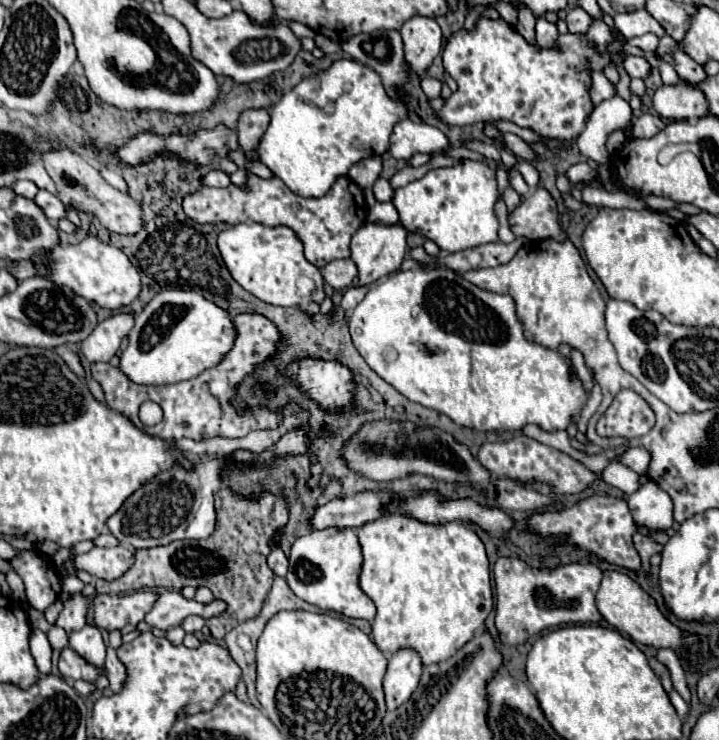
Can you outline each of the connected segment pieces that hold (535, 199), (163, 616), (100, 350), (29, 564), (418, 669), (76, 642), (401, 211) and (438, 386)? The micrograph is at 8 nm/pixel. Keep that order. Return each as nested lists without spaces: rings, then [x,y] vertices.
[[[536,188],[522,200],[520,208],[510,214],[510,228],[514,236],[528,240],[568,240],[568,234],[558,224],[558,204],[546,188]]]
[[[160,592],[158,600],[154,602],[154,608],[150,608],[150,612],[146,614],[144,622],[150,628],[160,628],[160,630],[170,630],[174,626],[180,626],[182,620],[190,614],[200,614],[204,618],[210,616],[218,616],[226,610],[226,604],[220,600],[214,600],[212,604],[204,606],[198,604],[196,600],[186,600],[182,594],[178,592]]]
[[[114,314],[100,322],[94,332],[80,342],[80,354],[90,362],[110,362],[112,356],[116,356],[122,338],[130,332],[134,326],[132,314]]]
[[[34,550],[20,552],[14,560],[10,560],[16,572],[22,572],[22,580],[26,586],[26,598],[30,606],[36,610],[46,610],[52,602],[58,600],[60,594],[60,578],[56,570]]]
[[[400,648],[388,660],[388,670],[384,674],[384,696],[386,708],[396,710],[402,706],[412,692],[418,688],[422,676],[422,662],[418,652],[412,648]]]
[[[88,624],[78,632],[70,632],[70,648],[88,662],[92,662],[94,666],[104,666],[106,644],[96,626]]]
[[[462,158],[456,166],[450,168],[432,168],[420,180],[406,184],[404,188],[394,190],[392,204],[398,210],[398,224],[412,234],[422,234],[426,240],[436,242],[446,252],[458,252],[466,248],[474,248],[480,244],[498,240],[498,216],[494,212],[494,204],[498,202],[498,182],[496,170],[492,170],[486,162]]]
[[[420,266],[420,268],[400,270],[400,272],[392,274],[392,276],[388,276],[386,280],[382,280],[380,284],[374,284],[368,290],[368,294],[364,296],[364,300],[354,308],[354,314],[350,316],[350,336],[352,336],[352,342],[354,342],[356,350],[366,360],[366,364],[382,380],[392,384],[402,396],[406,396],[408,400],[412,400],[416,404],[422,404],[422,406],[432,408],[436,412],[442,412],[454,424],[470,428],[470,430],[478,430],[478,432],[520,432],[528,424],[536,424],[544,432],[568,430],[570,424],[576,424],[580,420],[582,408],[586,406],[586,402],[590,398],[590,394],[584,390],[582,380],[576,376],[574,364],[568,358],[564,358],[560,352],[556,352],[552,348],[546,348],[546,346],[526,338],[524,324],[516,316],[516,306],[514,306],[512,296],[482,290],[482,288],[474,286],[472,282],[468,282],[466,278],[462,278],[462,274],[458,274],[458,272],[454,272],[454,270],[446,268],[446,266]]]

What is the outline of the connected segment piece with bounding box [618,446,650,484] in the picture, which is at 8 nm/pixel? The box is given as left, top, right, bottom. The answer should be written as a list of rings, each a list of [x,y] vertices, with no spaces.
[[[636,446],[636,448],[628,450],[622,458],[618,458],[618,462],[626,464],[626,466],[632,468],[634,472],[638,472],[638,474],[640,474],[640,484],[646,482],[644,472],[646,472],[646,468],[648,468],[648,464],[650,464],[650,452],[646,452],[646,448]]]

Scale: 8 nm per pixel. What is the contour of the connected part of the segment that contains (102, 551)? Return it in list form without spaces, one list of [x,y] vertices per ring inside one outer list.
[[[92,548],[86,554],[74,558],[74,568],[84,570],[94,578],[116,580],[134,562],[134,552],[128,548]]]

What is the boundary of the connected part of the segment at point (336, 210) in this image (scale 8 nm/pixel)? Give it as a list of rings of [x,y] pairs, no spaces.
[[[250,176],[248,188],[238,188],[230,184],[228,188],[208,188],[190,194],[184,198],[184,212],[198,224],[242,224],[242,222],[258,222],[264,226],[286,226],[292,228],[298,240],[304,244],[304,256],[310,264],[322,268],[326,262],[336,258],[350,256],[350,238],[366,220],[366,200],[362,188],[358,192],[358,184],[350,178],[338,178],[330,192],[322,198],[302,198],[290,192],[282,180],[262,180],[258,176]]]

